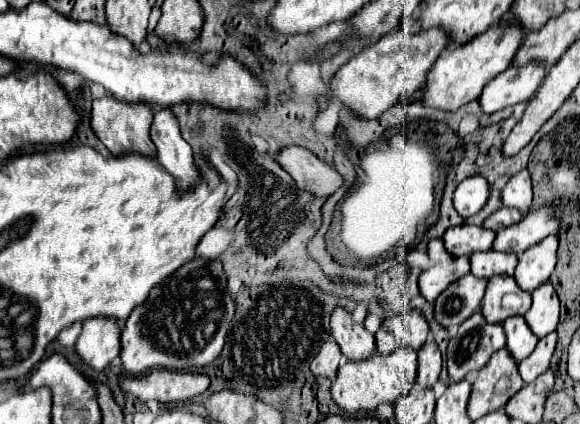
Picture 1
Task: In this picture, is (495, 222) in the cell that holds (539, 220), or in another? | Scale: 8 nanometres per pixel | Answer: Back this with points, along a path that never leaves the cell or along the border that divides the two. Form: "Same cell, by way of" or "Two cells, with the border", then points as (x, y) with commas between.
Two cells, with the border (497, 234), (498, 231), (501, 231), (506, 227), (514, 226), (516, 223), (519, 223), (523, 219), (523, 216), (525, 214)

